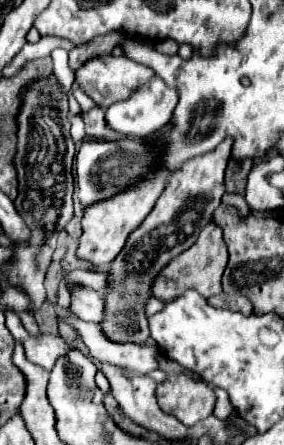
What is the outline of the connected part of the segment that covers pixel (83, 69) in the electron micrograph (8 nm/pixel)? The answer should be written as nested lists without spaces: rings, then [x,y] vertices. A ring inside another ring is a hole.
[[[112,54],[102,56],[102,58],[90,58],[76,70],[76,82],[100,108],[108,108],[112,102],[124,100],[126,94],[132,94],[134,88],[142,86],[146,80],[150,80],[150,76],[152,76],[150,68],[126,56],[112,56]]]

